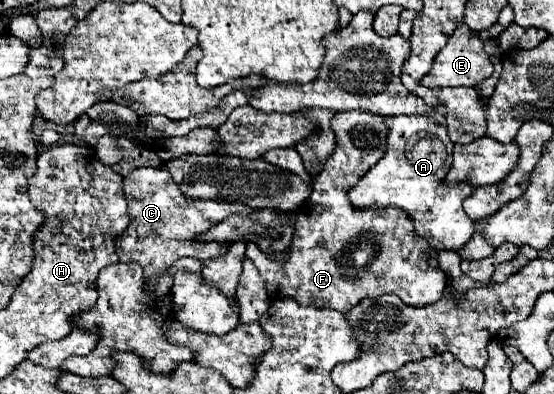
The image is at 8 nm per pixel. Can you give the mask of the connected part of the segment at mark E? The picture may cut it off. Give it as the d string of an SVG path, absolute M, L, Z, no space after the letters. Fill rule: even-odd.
M460 25L448 39L446 47L436 55L430 73L422 79L422 85L426 87L476 87L480 81L490 77L492 71L494 71L494 65L490 63L490 57L482 49L482 41L478 33L470 31L466 25Z

